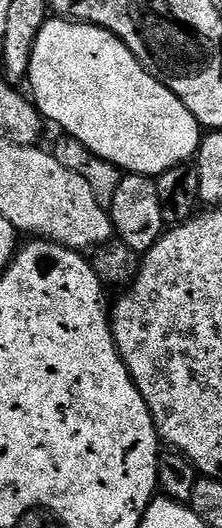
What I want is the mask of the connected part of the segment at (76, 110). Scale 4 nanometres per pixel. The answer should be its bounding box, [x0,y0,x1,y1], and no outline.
[26,18,202,178]

